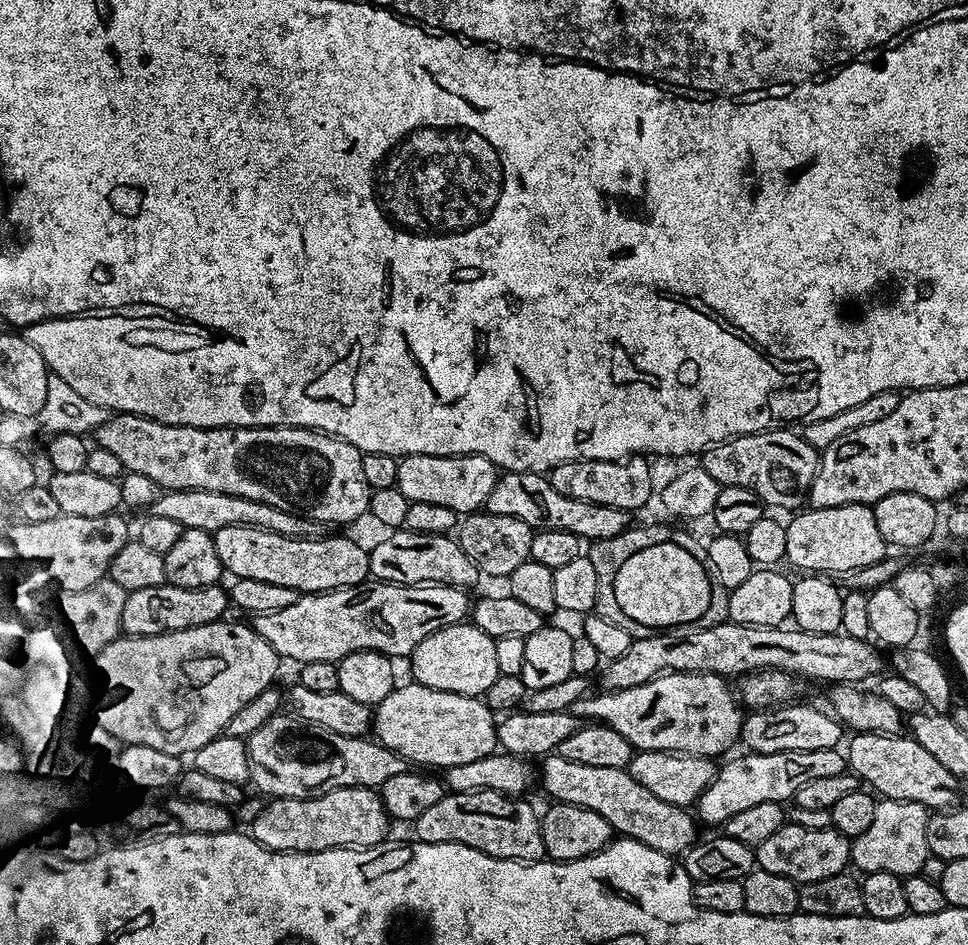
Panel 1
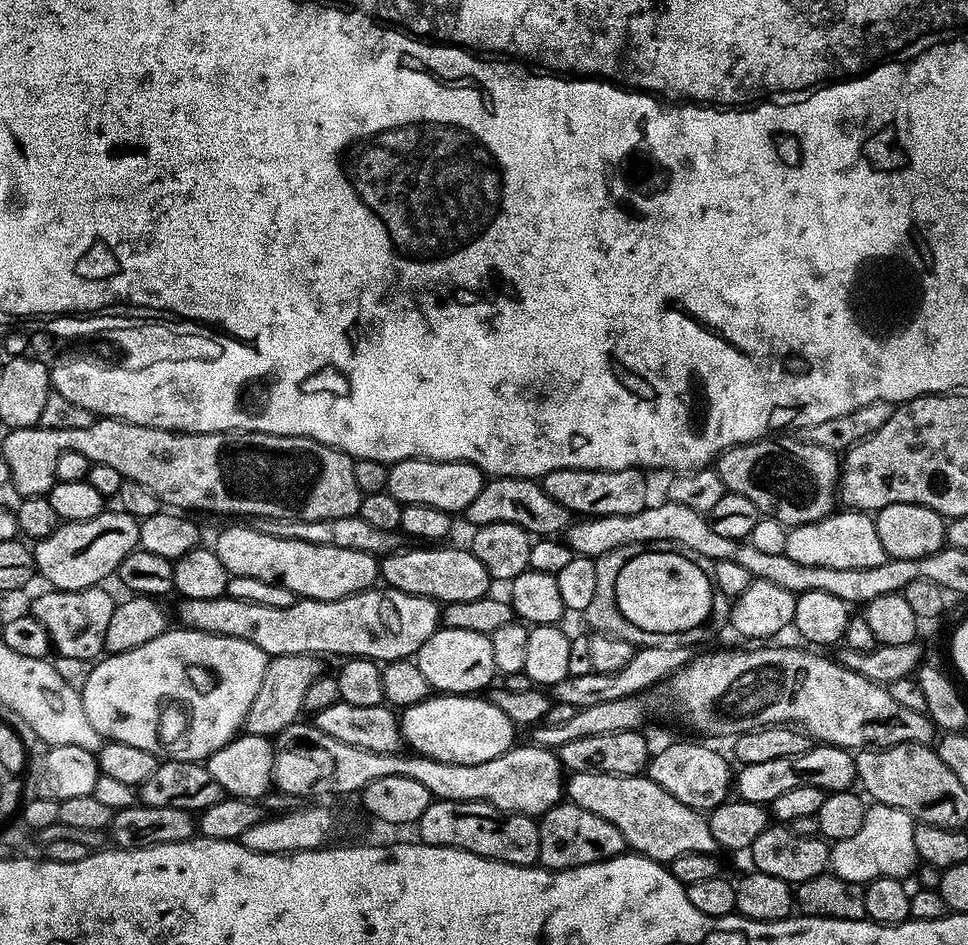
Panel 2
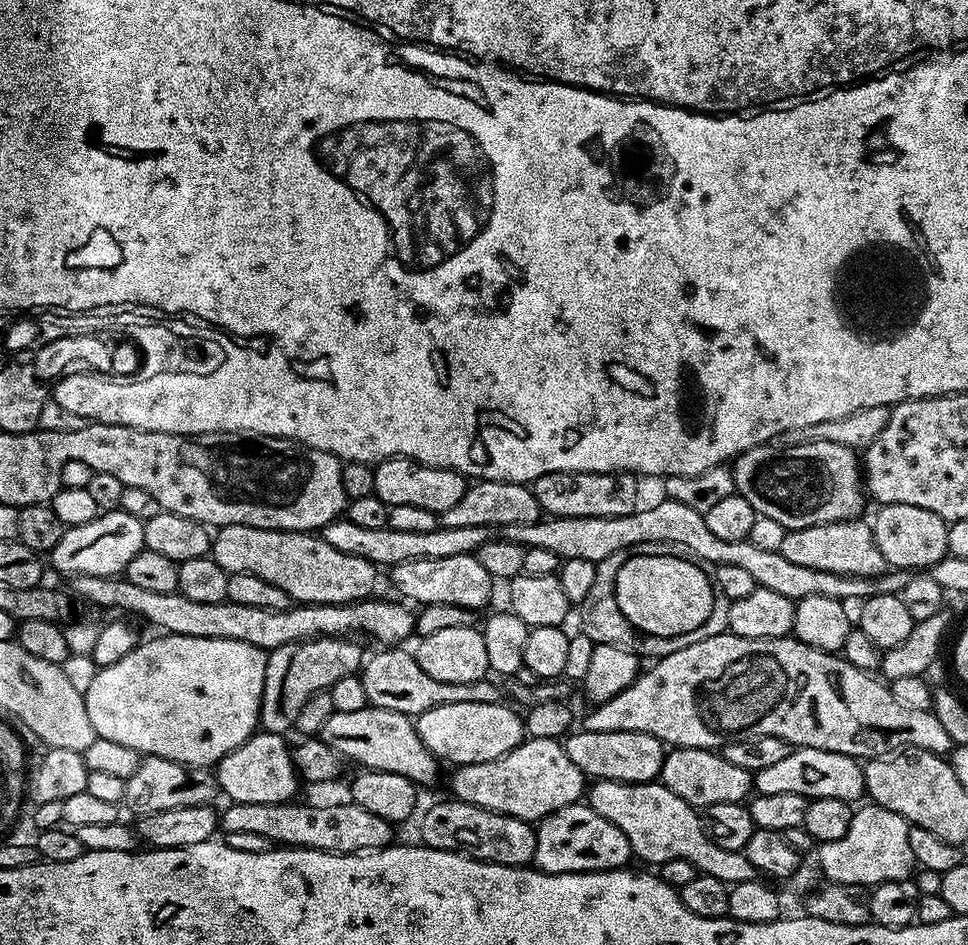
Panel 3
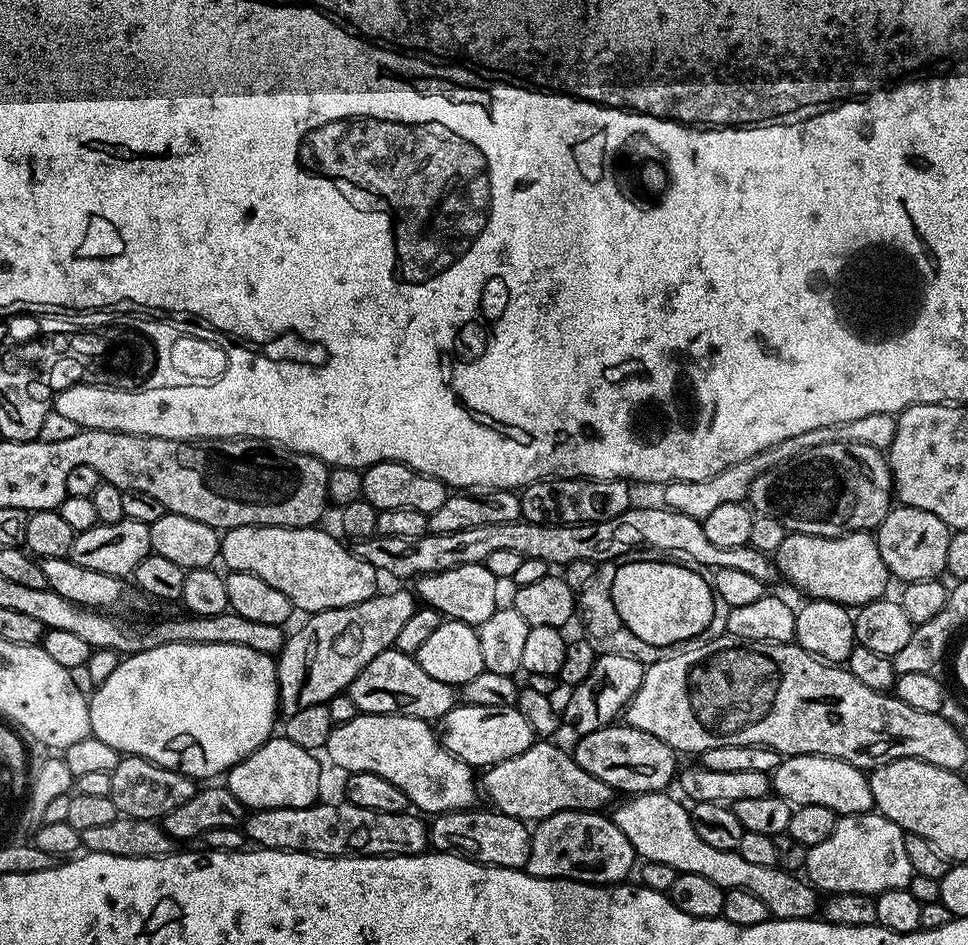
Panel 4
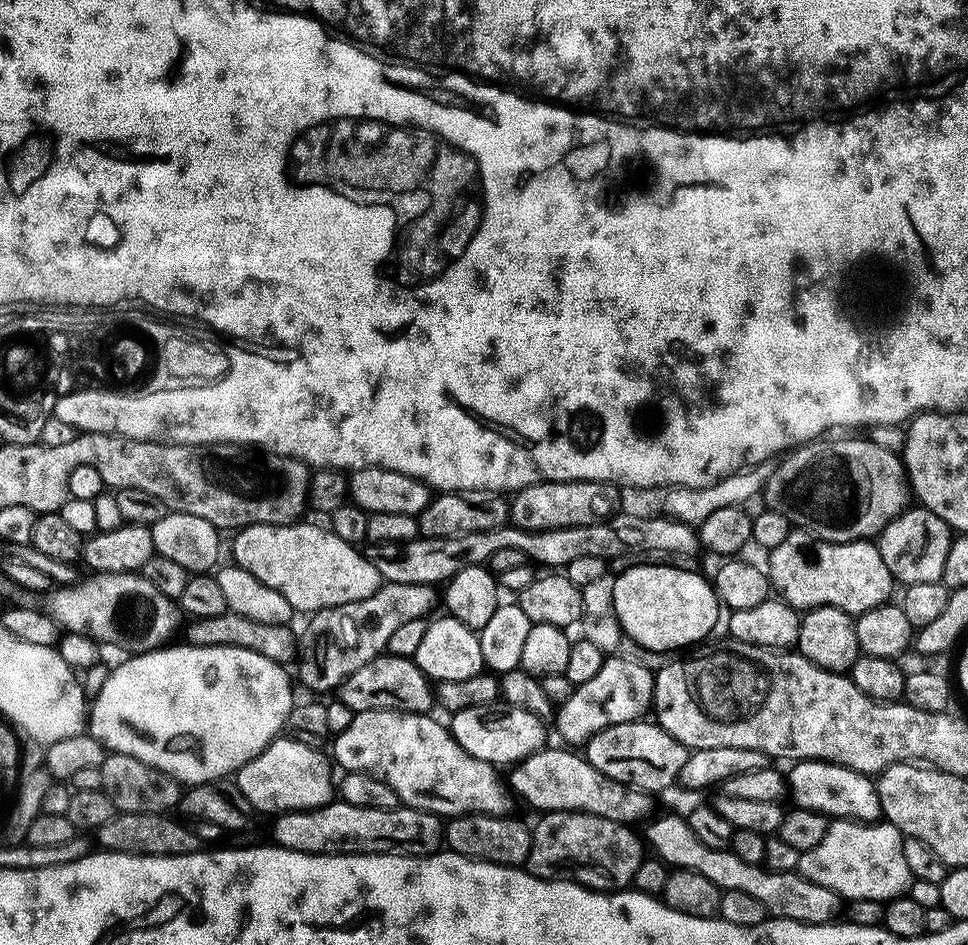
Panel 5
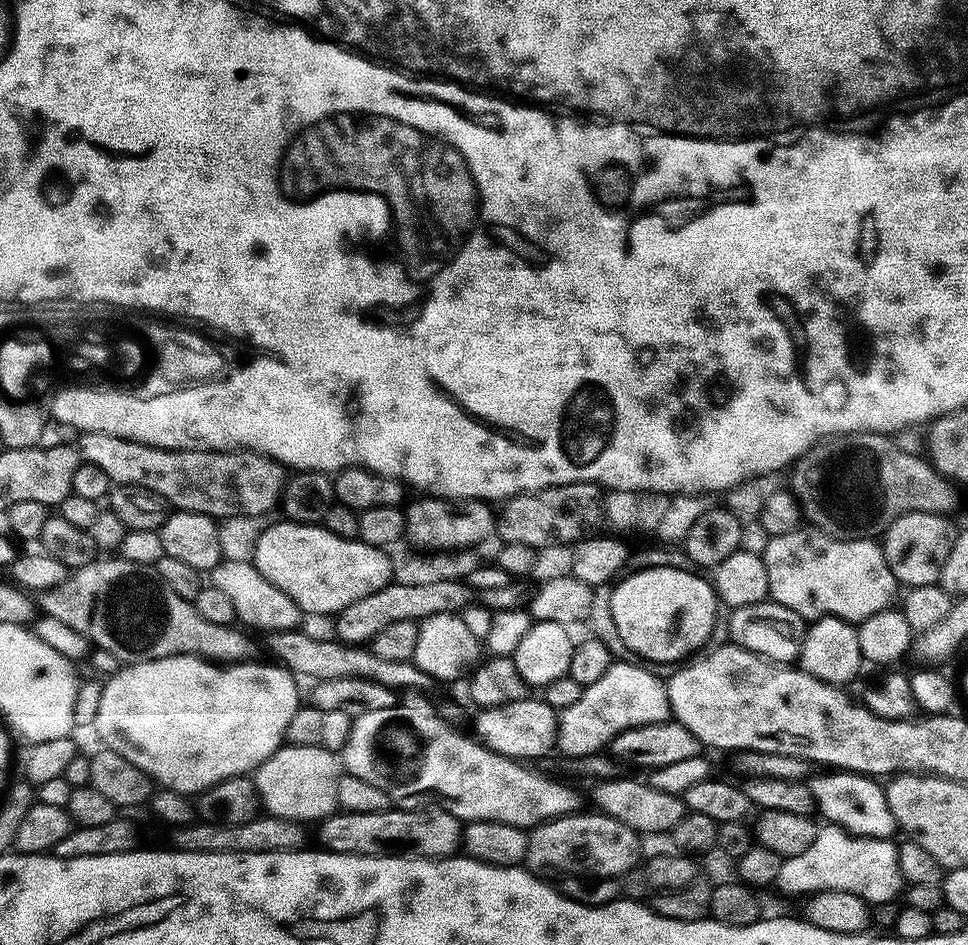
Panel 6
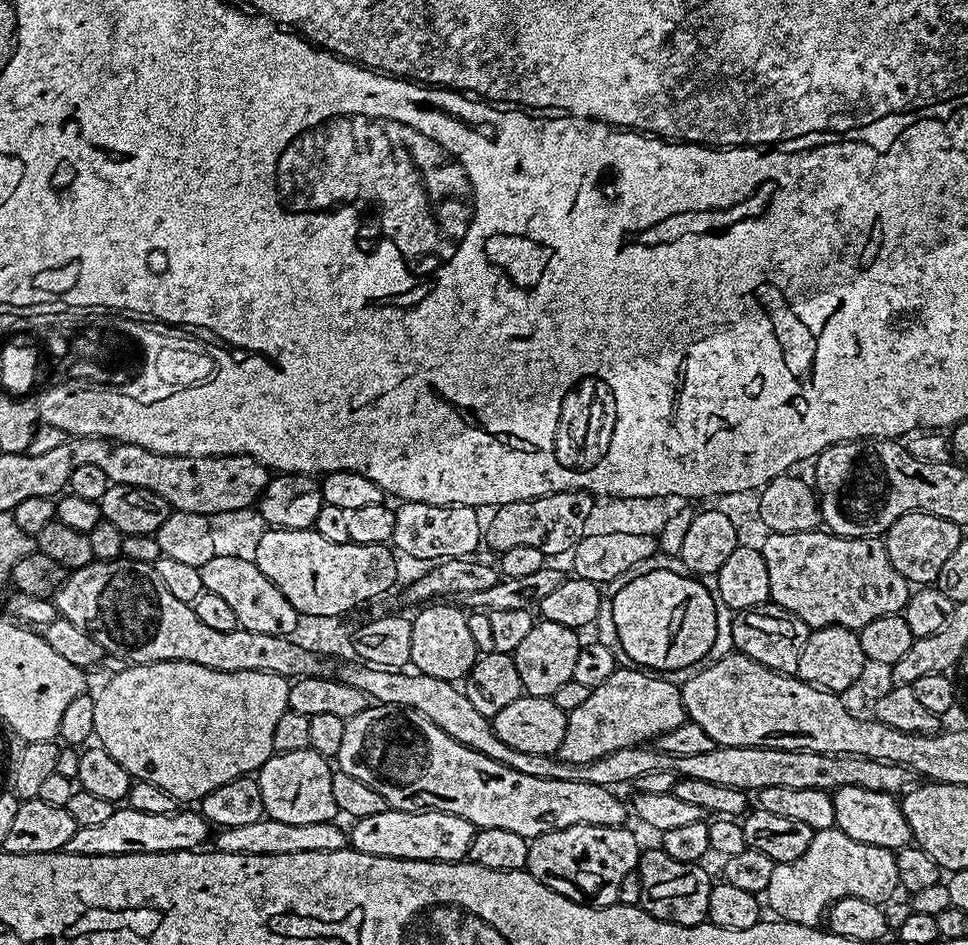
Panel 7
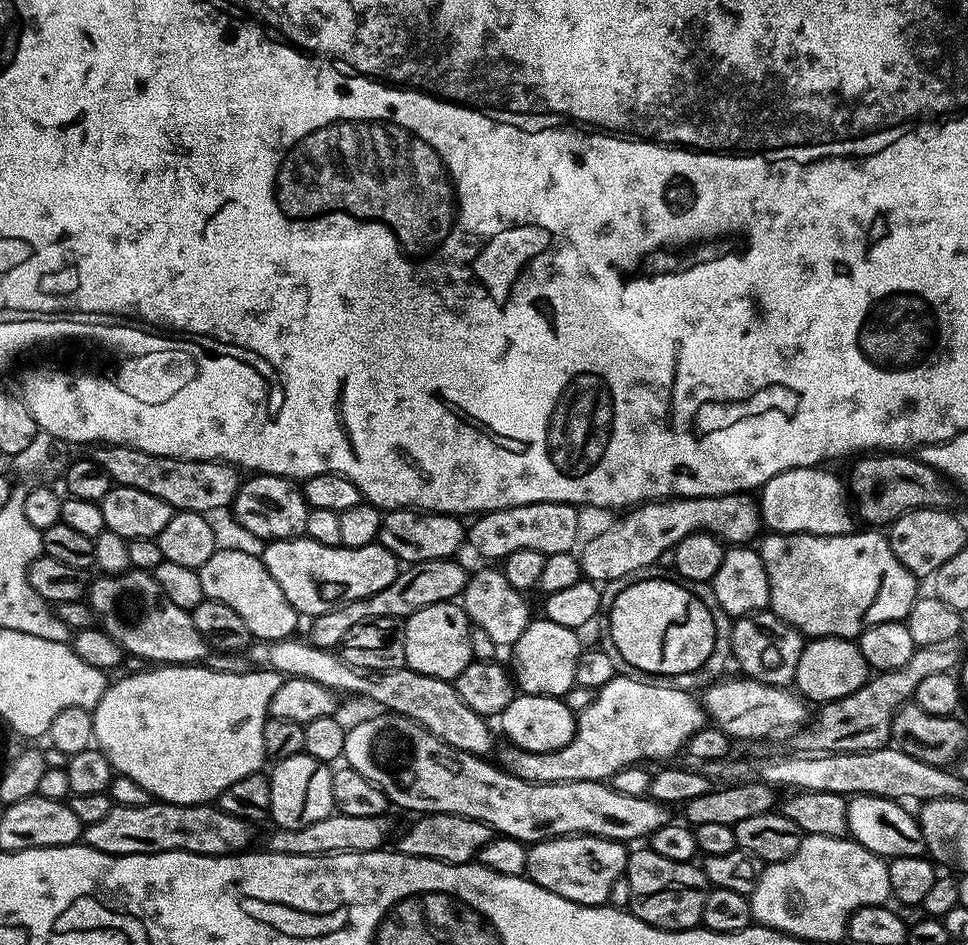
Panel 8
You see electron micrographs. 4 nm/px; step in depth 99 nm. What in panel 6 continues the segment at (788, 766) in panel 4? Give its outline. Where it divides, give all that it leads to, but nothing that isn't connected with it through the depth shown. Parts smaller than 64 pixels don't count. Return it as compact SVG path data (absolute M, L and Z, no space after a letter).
M824 770L821 771L824 772L821 774L821 776L816 776L813 775L811 779L807 781L808 789L812 791L812 797L814 798L814 802L816 803L816 807L818 809L819 815L824 815L825 817L823 818L827 823L829 824L835 824L837 828L844 828L848 832L851 832L852 835L854 836L873 836L874 838L878 838L879 840L886 840L889 839L893 834L891 833L892 831L895 833L897 831L898 825L896 823L896 819L894 818L894 814L890 810L890 806L888 805L888 793L885 791L883 787L880 788L875 779L871 776L866 776L858 772L845 772L843 770Z

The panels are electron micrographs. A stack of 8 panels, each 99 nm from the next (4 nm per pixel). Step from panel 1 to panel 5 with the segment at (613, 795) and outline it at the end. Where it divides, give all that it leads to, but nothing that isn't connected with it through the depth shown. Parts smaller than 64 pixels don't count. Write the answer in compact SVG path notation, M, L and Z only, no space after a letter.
M664 816L661 820L653 819L647 825L648 840L657 857L663 860L665 865L677 868L689 868L714 882L722 890L742 890L746 894L758 898L762 906L773 917L781 920L793 920L803 924L830 924L837 919L840 912L842 898L834 890L826 886L818 886L818 882L810 882L799 871L795 872L770 872L759 864L742 862L730 850L719 852L710 850L694 838L694 832L690 830L687 819L681 816Z

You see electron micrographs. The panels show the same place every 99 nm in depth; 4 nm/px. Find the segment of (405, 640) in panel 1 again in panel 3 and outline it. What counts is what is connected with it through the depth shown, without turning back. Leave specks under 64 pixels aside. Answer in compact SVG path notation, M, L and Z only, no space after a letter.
M81 576L71 577L72 588L82 599L94 604L98 608L117 608L117 613L127 614L129 617L141 616L144 620L149 620L154 627L160 628L161 633L170 636L189 636L190 638L222 638L223 640L241 640L250 642L250 646L258 646L262 650L281 648L287 644L298 644L306 640L314 640L322 636L356 636L359 632L365 632L368 636L373 636L380 646L400 646L405 643L404 639L413 635L416 618L413 609L408 609L407 603L395 604L392 600L376 600L377 598L365 598L354 604L305 604L303 606L293 606L284 612L274 610L258 610L258 606L238 606L238 602L223 600L222 602L193 602L191 598L186 598L177 590L170 594L154 594L150 590L141 590L139 586L134 586L127 578L117 578L115 576Z

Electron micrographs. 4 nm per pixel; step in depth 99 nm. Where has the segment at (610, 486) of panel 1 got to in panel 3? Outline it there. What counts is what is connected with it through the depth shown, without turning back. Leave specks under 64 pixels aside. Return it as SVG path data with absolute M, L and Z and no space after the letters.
M551 472L533 480L530 487L545 517L551 518L622 518L634 514L638 479L631 472Z

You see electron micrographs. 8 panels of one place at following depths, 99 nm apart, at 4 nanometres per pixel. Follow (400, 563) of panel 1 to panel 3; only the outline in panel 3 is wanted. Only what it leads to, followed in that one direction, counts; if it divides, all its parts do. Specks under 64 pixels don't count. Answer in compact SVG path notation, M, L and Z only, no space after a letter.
M454 554L450 558L422 558L421 560L407 560L401 564L391 565L392 584L409 601L417 600L417 605L445 604L446 606L462 606L473 610L481 610L488 604L492 596L494 581L478 562L473 554Z

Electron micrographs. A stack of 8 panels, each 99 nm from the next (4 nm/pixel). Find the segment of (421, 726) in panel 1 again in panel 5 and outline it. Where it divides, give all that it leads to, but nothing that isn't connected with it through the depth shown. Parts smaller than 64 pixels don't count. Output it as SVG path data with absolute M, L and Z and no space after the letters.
M483 707L462 709L459 714L451 717L450 731L452 737L458 741L463 748L467 748L470 754L482 758L486 762L497 766L515 766L526 756L532 756L541 751L540 739L544 736L544 728L541 717L521 708L509 707L508 712L501 716L492 716L484 720L485 709Z

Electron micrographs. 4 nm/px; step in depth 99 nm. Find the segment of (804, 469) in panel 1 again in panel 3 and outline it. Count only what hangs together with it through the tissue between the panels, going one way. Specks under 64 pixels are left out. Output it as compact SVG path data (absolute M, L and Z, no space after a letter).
M810 442L810 446L789 448L759 444L741 452L730 467L736 492L754 506L756 515L774 518L789 530L855 520L866 501L861 457L835 442Z

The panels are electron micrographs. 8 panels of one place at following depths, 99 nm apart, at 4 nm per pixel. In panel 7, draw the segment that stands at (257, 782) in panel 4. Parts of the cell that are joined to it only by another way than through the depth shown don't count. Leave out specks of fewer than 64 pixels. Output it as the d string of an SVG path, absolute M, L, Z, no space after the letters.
M298 750L290 754L273 754L258 770L260 789L264 811L270 819L279 822L293 823L294 826L303 826L307 823L326 823L335 821L338 813L334 802L334 786L332 785L333 769L328 768L329 761L311 750Z

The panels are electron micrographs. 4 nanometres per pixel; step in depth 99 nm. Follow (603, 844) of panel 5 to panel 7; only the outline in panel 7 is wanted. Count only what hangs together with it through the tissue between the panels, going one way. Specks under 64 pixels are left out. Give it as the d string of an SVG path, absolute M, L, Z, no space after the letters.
M570 826L569 828L553 828L552 831L535 836L528 845L528 866L530 873L542 886L562 894L579 904L589 904L592 908L605 908L618 901L618 890L622 886L622 878L626 874L636 872L640 863L642 844L636 841L634 833L628 826Z

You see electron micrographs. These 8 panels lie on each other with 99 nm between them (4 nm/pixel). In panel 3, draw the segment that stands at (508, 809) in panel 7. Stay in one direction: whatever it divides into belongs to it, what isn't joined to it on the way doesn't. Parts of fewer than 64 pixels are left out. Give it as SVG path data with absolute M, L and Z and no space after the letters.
M363 707L356 708L353 712L338 710L333 716L326 718L326 726L322 726L318 733L319 739L345 761L353 760L360 764L356 766L361 769L402 774L418 786L434 783L438 761L422 742L422 738L418 738L415 723L394 710Z

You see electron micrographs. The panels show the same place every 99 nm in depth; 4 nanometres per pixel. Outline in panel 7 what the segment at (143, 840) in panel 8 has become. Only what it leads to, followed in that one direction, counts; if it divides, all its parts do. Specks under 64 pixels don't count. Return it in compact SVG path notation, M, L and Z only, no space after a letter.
M117 807L101 824L76 827L67 851L79 856L125 856L126 854L162 854L163 852L191 852L209 843L210 825L199 811L143 812L140 808Z

